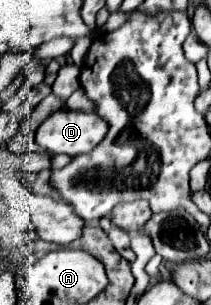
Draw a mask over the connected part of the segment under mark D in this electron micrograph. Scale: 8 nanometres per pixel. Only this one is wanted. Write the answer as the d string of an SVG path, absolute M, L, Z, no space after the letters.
M57 110L37 132L37 144L55 154L85 154L91 152L107 134L109 124L99 114Z

